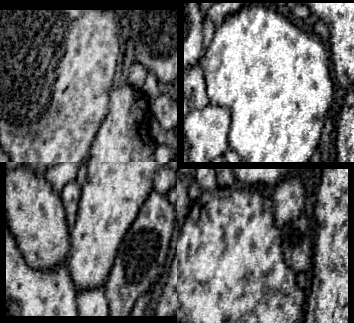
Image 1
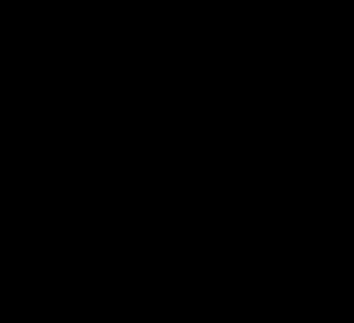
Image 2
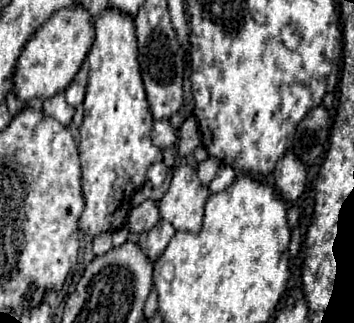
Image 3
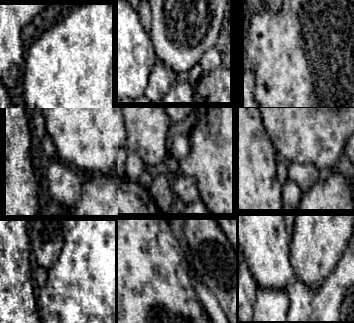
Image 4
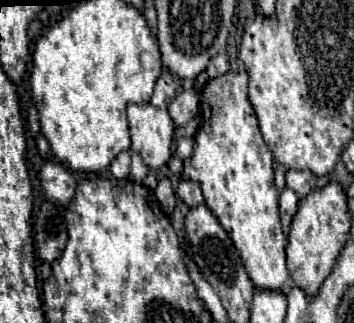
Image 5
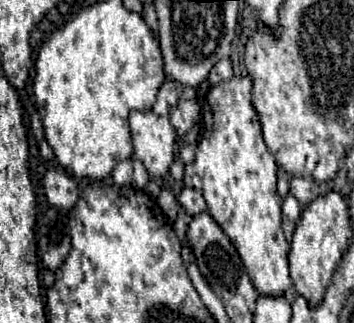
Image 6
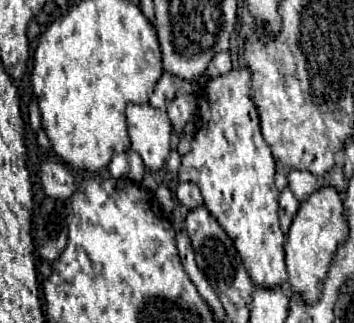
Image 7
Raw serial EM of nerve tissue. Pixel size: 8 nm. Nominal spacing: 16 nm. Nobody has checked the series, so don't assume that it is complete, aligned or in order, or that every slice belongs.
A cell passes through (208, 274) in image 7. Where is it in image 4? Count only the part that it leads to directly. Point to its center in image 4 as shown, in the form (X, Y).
(217, 265)

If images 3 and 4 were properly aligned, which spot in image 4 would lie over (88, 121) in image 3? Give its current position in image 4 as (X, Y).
(270, 172)

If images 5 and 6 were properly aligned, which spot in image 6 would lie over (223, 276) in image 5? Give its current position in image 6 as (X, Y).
(226, 283)

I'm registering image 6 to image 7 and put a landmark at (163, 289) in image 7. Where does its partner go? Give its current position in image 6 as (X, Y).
(166, 296)

